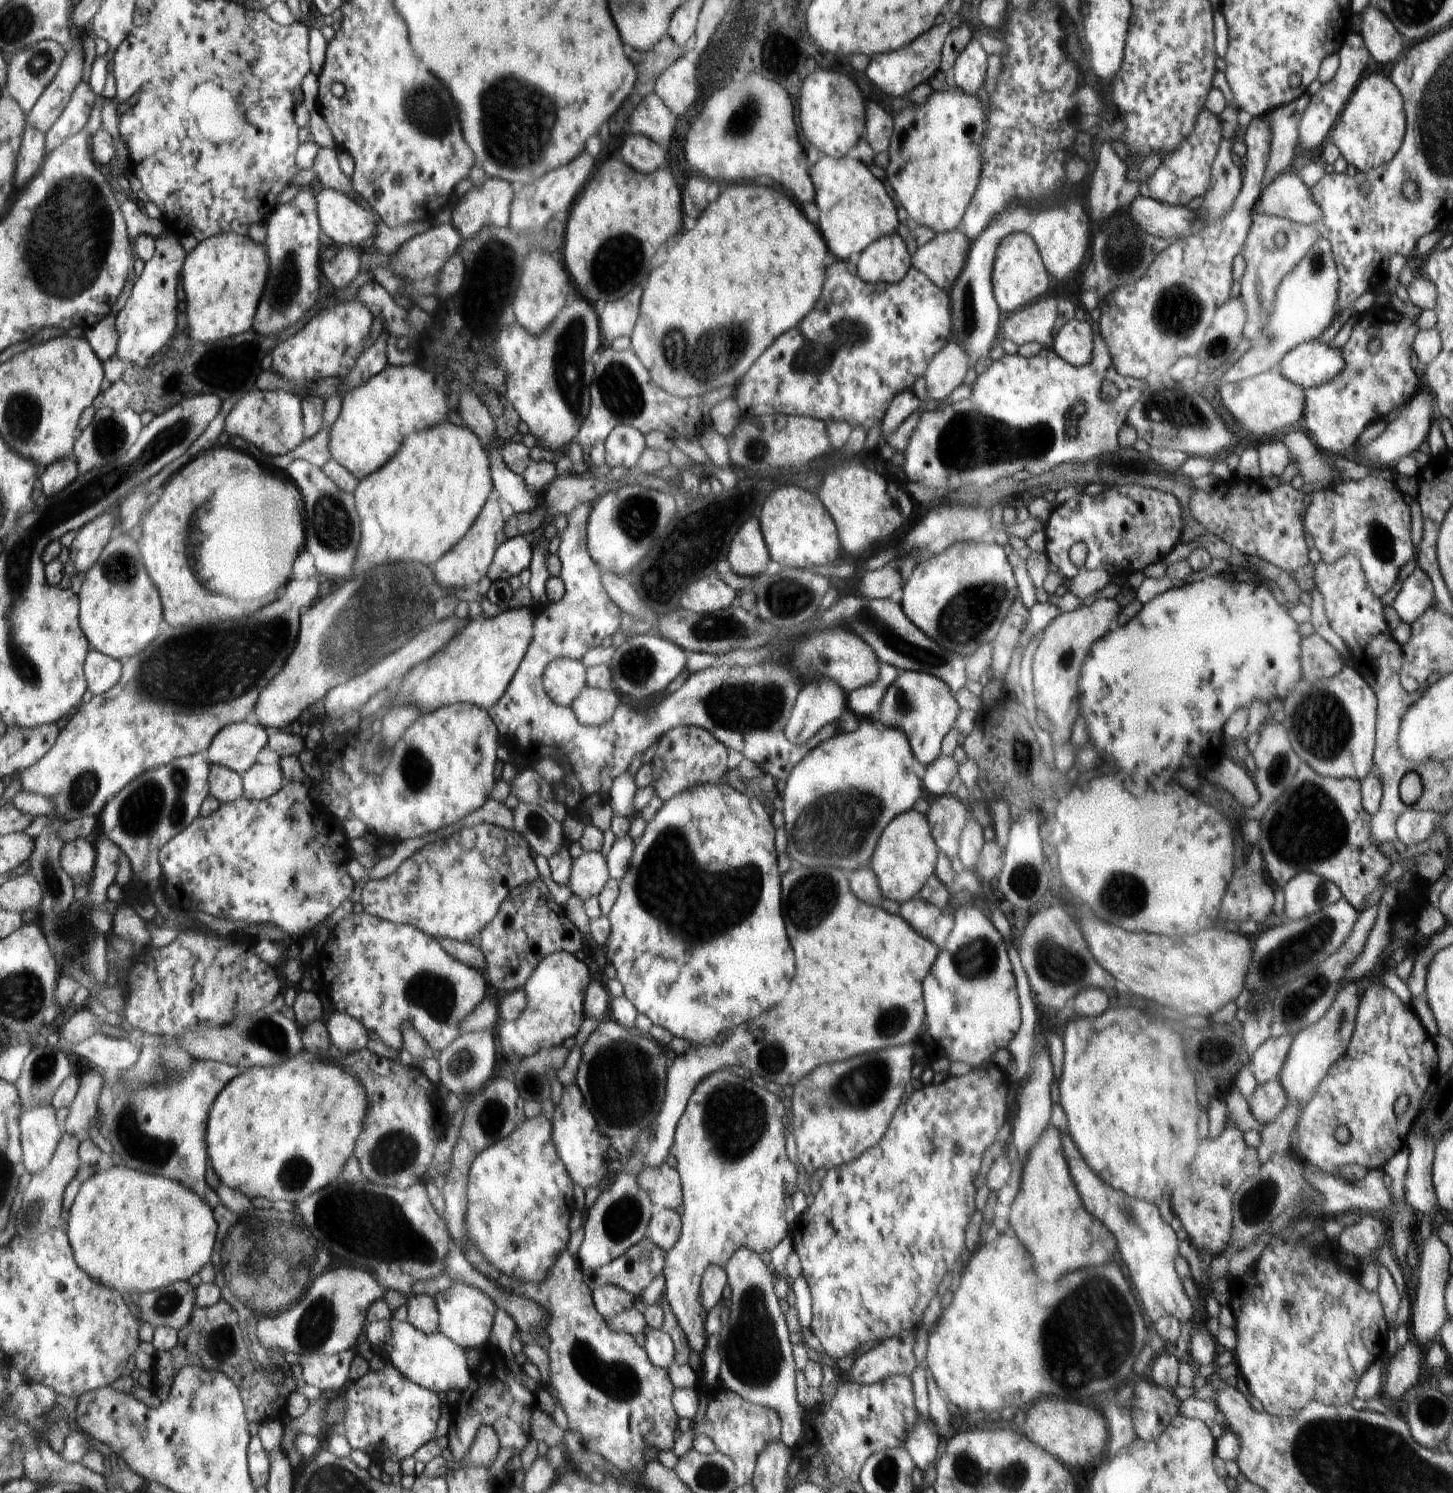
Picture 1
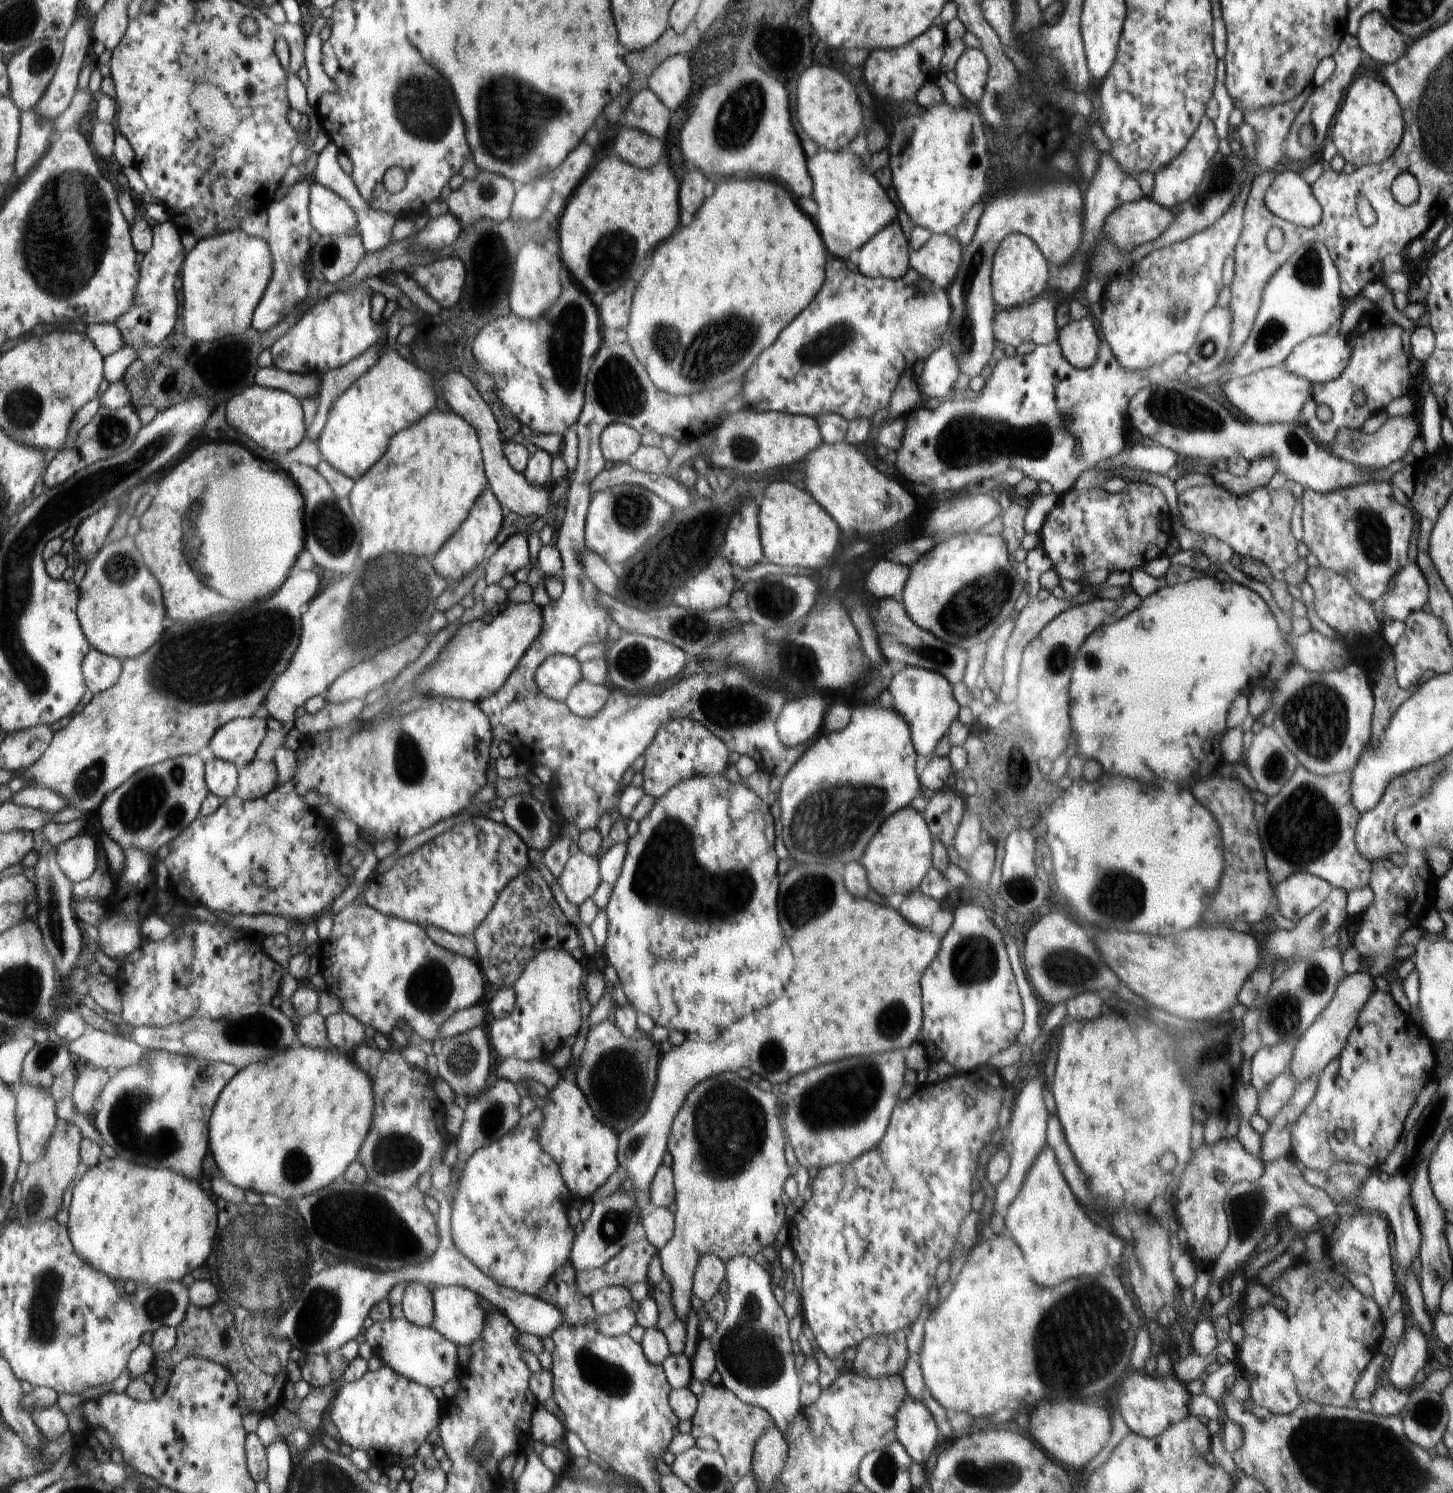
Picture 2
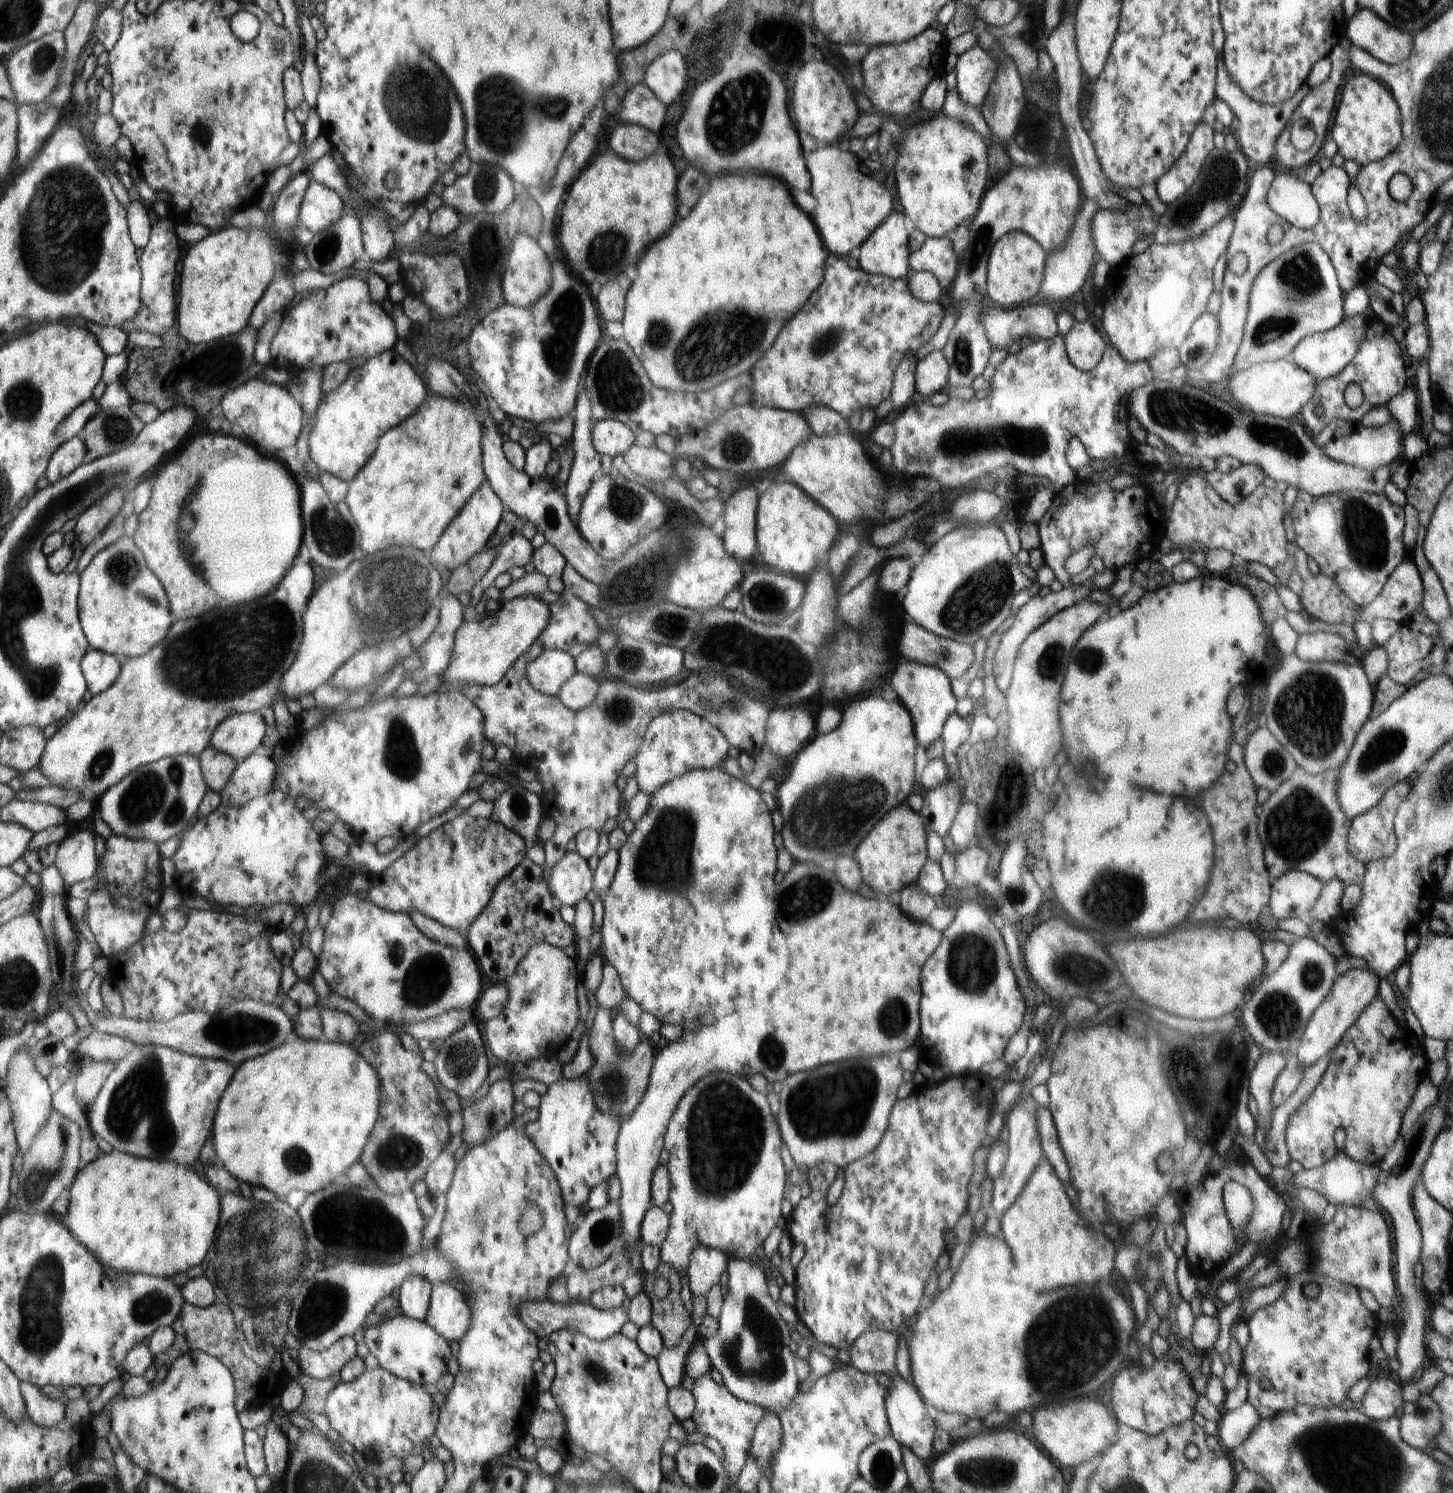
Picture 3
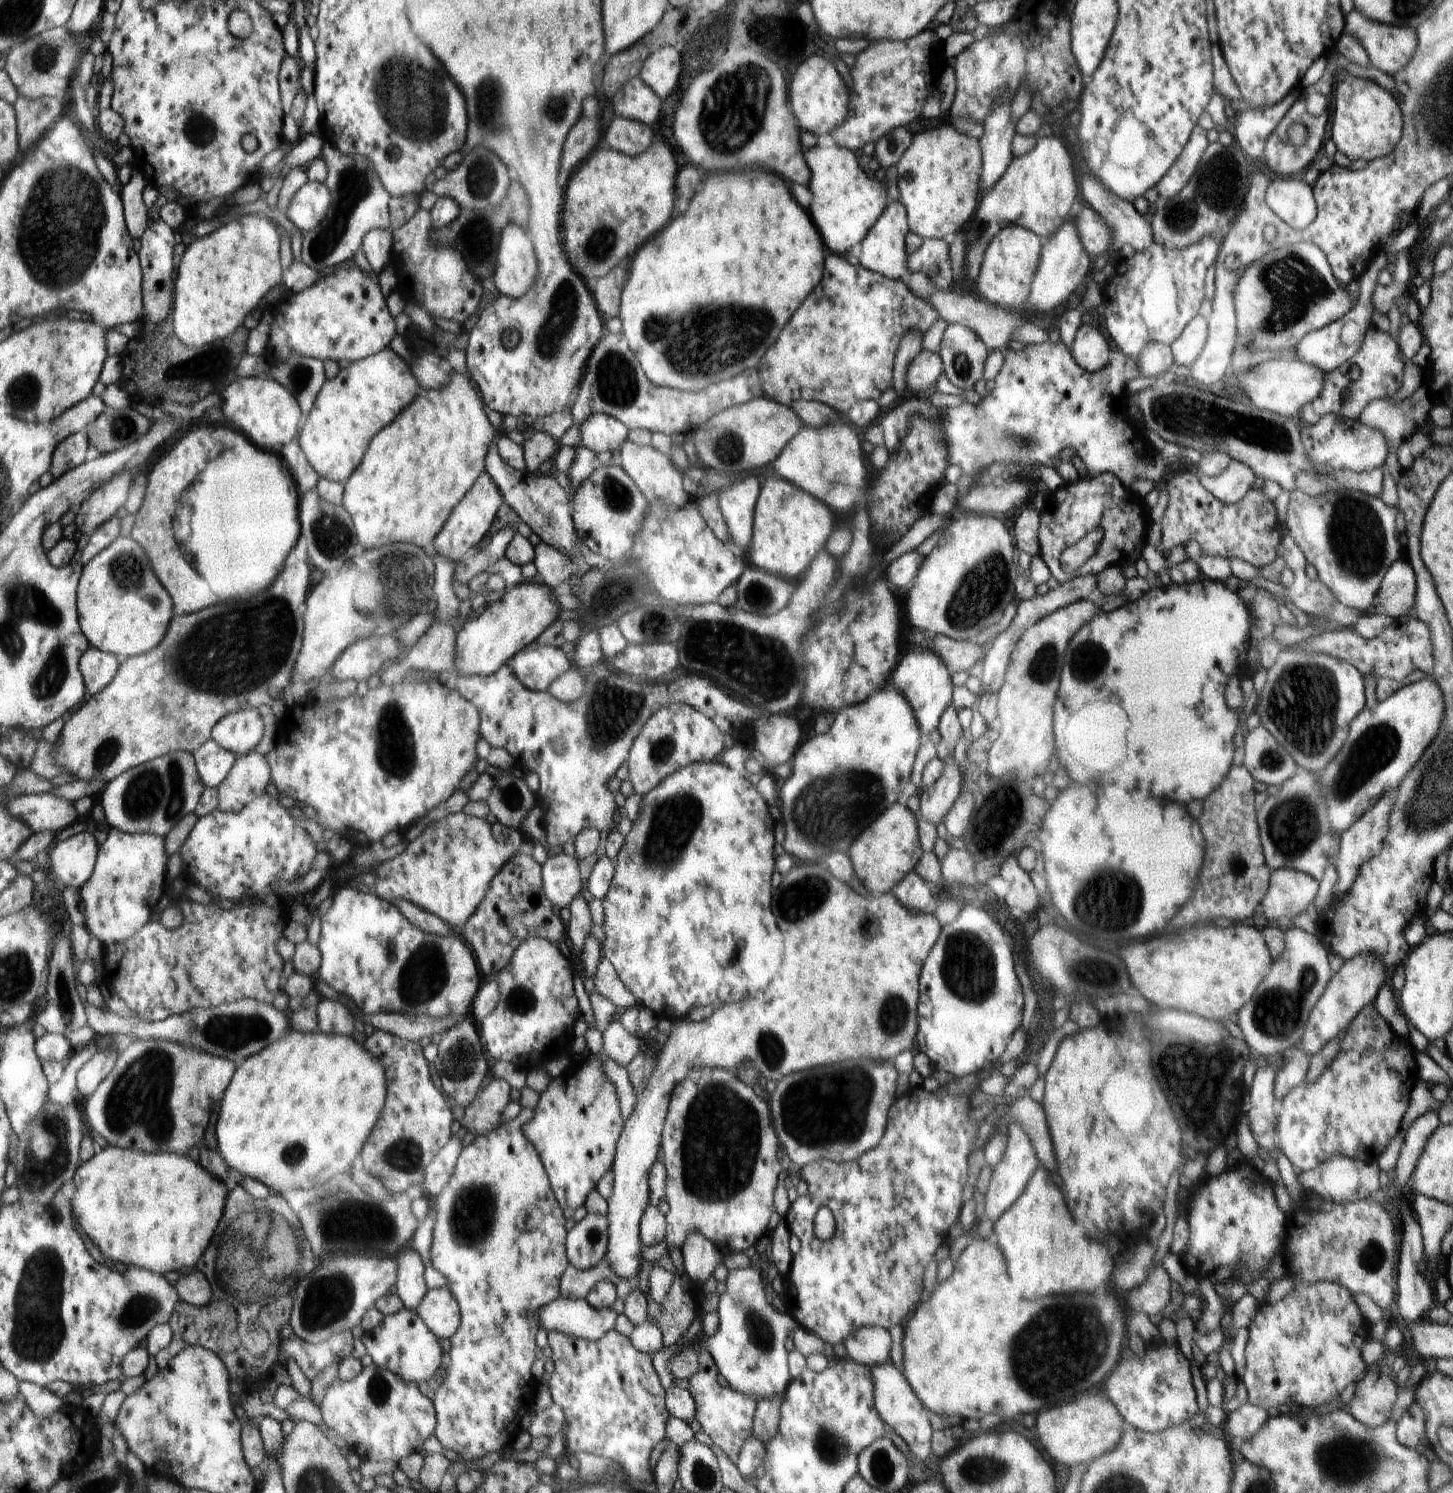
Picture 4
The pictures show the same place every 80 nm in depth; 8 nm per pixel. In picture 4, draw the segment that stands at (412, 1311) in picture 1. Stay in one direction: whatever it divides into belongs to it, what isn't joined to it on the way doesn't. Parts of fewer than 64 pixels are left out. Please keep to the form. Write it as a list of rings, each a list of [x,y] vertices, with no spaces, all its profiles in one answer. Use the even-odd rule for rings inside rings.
[[[408,1248],[400,1255],[394,1257],[399,1264],[397,1272],[397,1295],[402,1304],[409,1311],[416,1311],[422,1299],[425,1298],[426,1283],[424,1281],[424,1268],[420,1255],[414,1248]]]

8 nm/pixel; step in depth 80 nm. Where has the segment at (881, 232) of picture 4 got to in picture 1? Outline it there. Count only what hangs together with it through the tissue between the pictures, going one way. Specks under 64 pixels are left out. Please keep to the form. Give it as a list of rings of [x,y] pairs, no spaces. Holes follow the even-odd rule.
[[[885,236],[862,251],[856,274],[867,283],[900,283],[912,266],[906,241],[898,236]]]

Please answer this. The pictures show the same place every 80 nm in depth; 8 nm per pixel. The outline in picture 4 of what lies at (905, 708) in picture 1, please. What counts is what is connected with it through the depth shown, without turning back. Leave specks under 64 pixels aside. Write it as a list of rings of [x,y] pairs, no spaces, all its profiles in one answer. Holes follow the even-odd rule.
[[[921,649],[904,654],[902,664],[898,663],[898,670],[893,674],[892,684],[912,707],[923,740],[927,740],[929,735],[938,728],[940,717],[953,704],[951,675],[946,665],[935,654]]]

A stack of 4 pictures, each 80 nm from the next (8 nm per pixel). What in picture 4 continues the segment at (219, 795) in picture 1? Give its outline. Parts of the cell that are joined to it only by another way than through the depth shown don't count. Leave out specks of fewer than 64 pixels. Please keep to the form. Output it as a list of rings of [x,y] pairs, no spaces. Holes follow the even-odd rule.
[[[208,739],[194,751],[197,759],[197,771],[206,786],[218,789],[229,776],[237,757],[232,752],[223,749],[214,739]]]

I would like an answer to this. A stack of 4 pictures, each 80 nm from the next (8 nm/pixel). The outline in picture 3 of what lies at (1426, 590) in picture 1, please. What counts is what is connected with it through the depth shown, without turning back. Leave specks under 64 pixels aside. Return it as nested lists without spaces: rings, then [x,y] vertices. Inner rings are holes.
[[[1407,558],[1394,569],[1383,591],[1365,607],[1359,607],[1360,620],[1372,623],[1376,618],[1402,622],[1423,601],[1423,584],[1412,559]]]

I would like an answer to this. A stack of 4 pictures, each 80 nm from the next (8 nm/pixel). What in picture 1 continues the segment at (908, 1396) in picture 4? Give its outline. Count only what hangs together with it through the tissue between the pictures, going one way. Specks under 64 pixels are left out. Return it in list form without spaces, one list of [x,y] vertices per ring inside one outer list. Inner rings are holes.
[[[919,1414],[918,1425],[909,1434],[904,1448],[923,1473],[926,1473],[928,1466],[939,1458],[938,1437],[931,1425]]]

